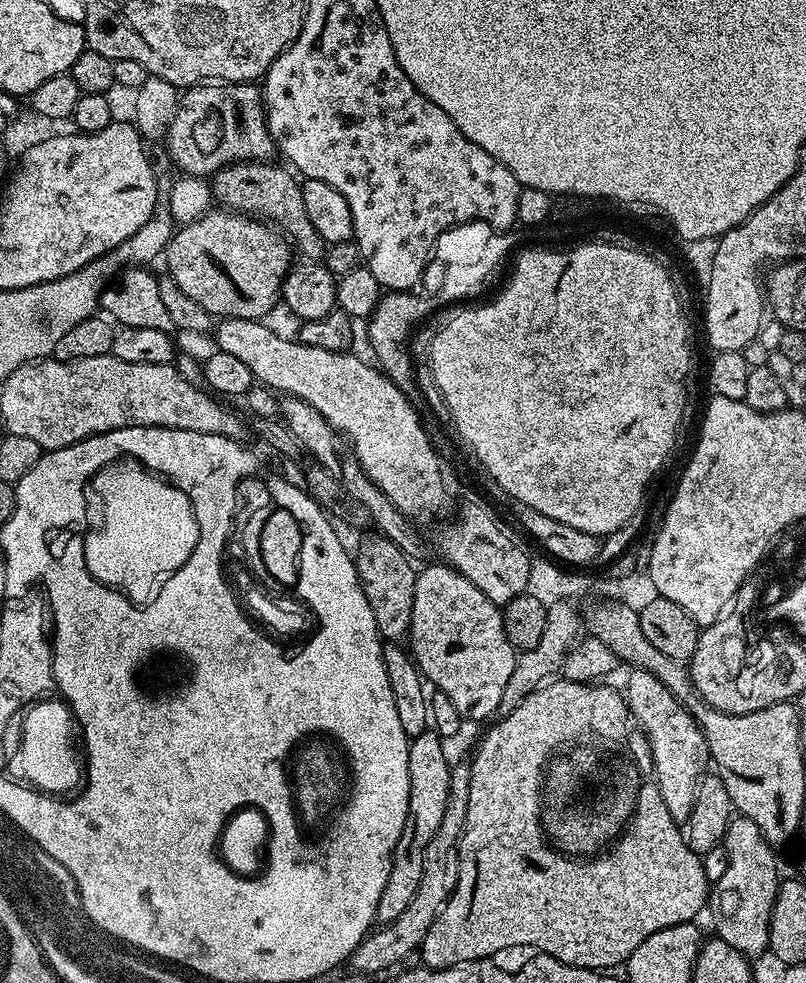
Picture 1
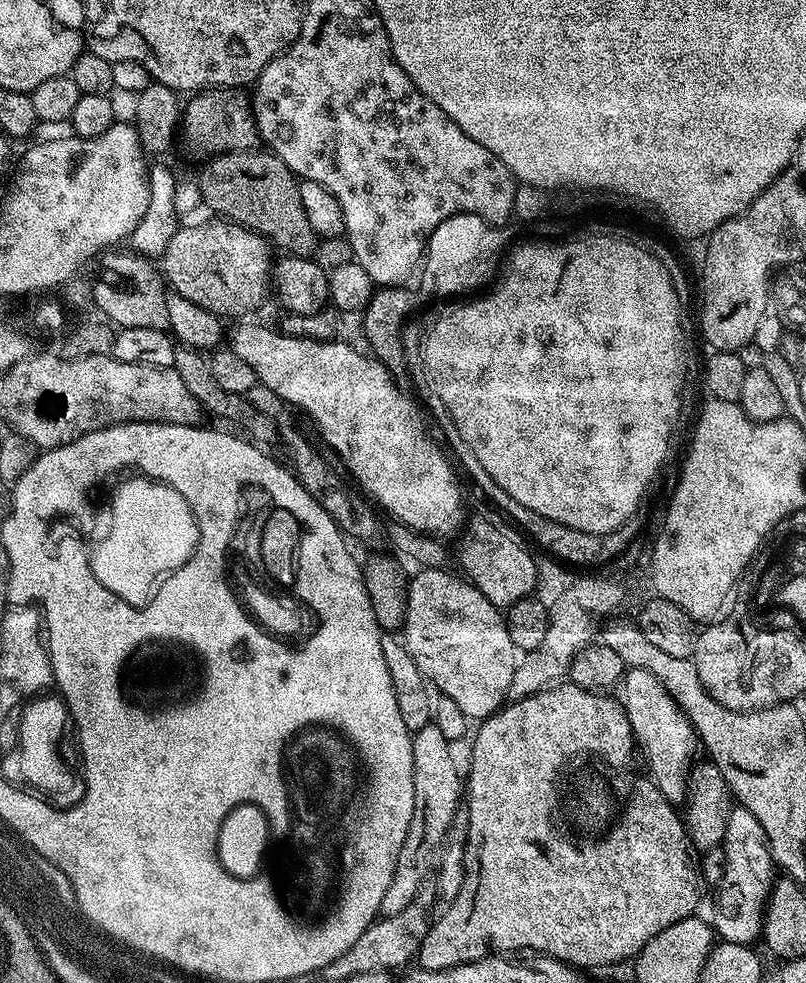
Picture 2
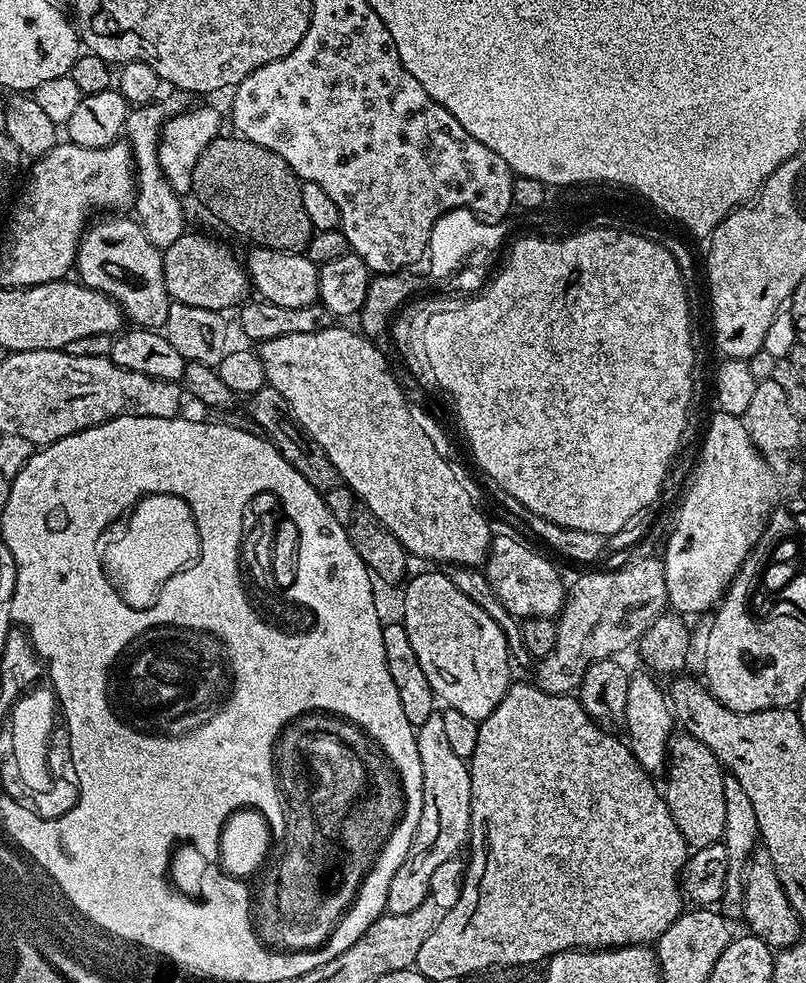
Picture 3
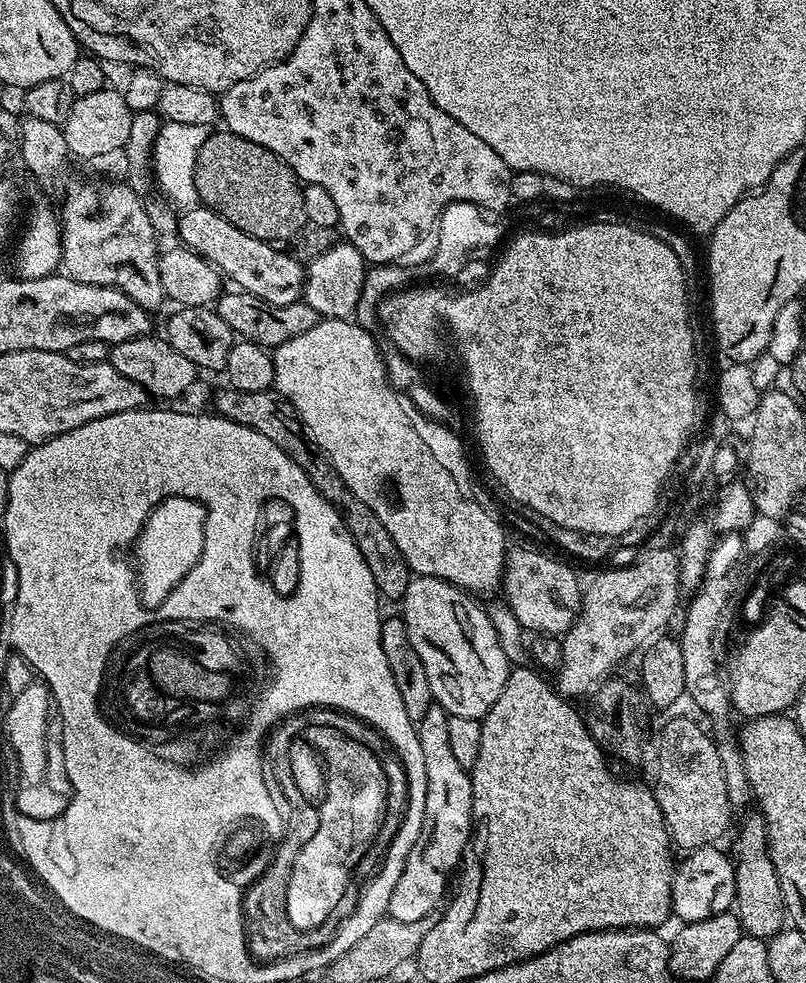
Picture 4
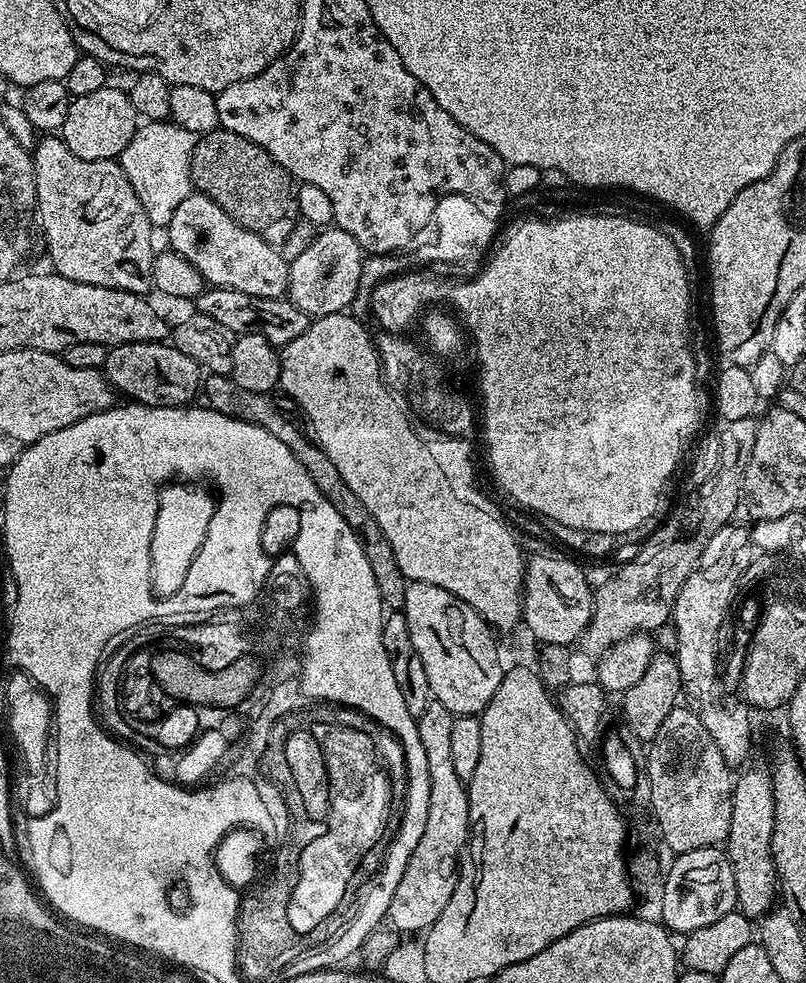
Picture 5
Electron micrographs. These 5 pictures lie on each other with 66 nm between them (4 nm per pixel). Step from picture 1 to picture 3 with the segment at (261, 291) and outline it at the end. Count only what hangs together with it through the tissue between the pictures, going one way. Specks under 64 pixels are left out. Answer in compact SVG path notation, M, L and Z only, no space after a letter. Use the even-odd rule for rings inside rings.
M185 234L163 249L163 253L166 290L177 304L202 306L223 313L224 308L235 309L249 295L250 281L245 265L241 261L239 264L234 253L227 252L218 241L208 236Z

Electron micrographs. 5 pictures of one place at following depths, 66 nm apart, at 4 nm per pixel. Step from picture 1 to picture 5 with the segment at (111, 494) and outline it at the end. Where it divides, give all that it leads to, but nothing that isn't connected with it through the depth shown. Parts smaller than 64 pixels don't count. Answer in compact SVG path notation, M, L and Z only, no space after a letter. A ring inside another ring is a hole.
M172 482L159 489L160 505L157 508L155 505L154 519L150 524L150 570L146 579L152 583L153 593L157 597L169 596L182 590L182 582L186 582L186 574L190 574L190 566L200 552L212 524L213 497L208 497L204 488L180 483Z

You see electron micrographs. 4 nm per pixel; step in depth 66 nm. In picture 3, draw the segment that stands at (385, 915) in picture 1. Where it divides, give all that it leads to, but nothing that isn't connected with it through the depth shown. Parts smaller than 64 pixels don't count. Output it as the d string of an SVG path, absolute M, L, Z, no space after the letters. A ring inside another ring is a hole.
M439 714L426 718L416 728L418 758L422 758L422 818L418 818L418 830L412 839L410 850L398 866L398 874L386 890L387 915L410 914L426 902L432 889L434 870L442 862L457 859L460 847L467 845L472 830L472 774L469 761L458 758L450 747L448 735Z

